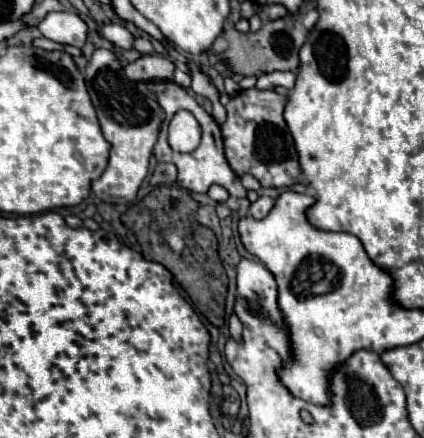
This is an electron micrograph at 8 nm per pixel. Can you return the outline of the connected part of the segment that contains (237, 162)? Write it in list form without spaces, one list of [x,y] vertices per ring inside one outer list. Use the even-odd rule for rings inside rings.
[[[258,88],[240,90],[226,104],[228,118],[220,126],[224,138],[224,154],[230,168],[238,176],[252,174],[264,188],[292,186],[302,176],[294,142],[282,118],[286,100],[288,100],[286,96],[276,94],[274,90],[258,90]]]

